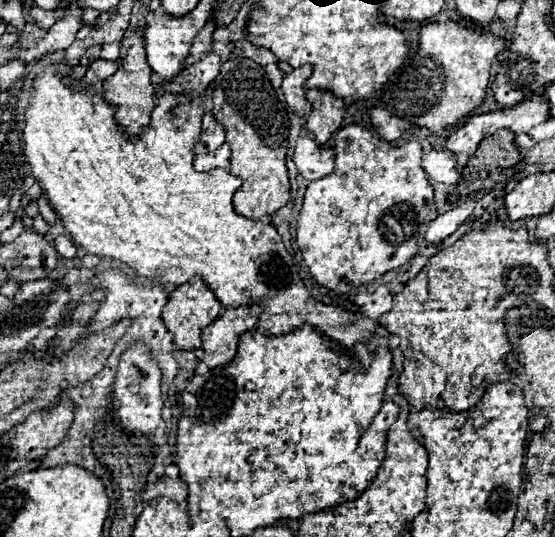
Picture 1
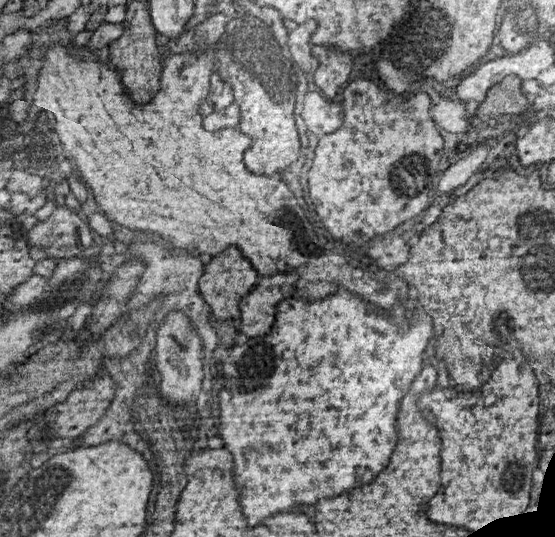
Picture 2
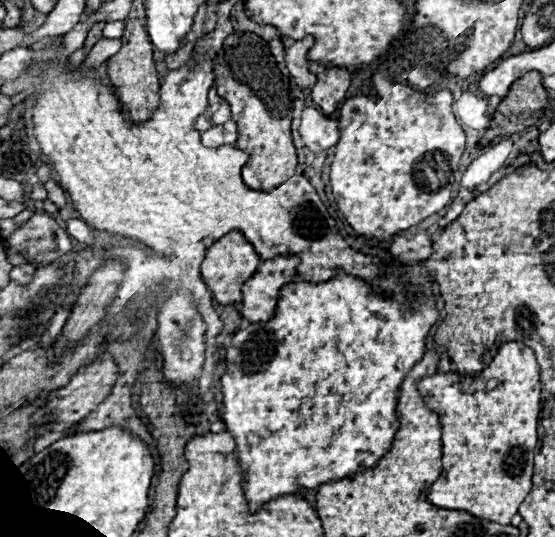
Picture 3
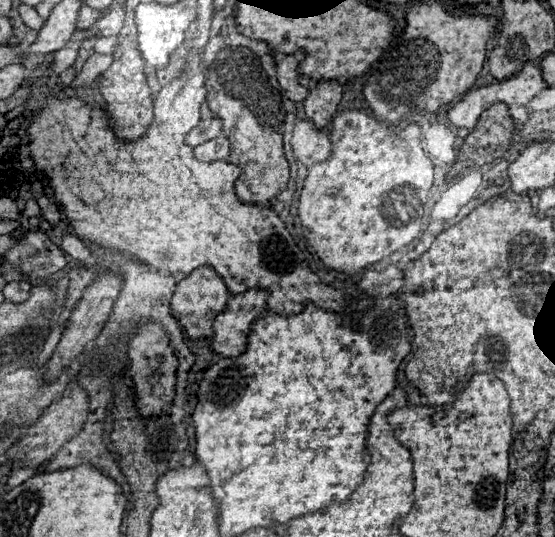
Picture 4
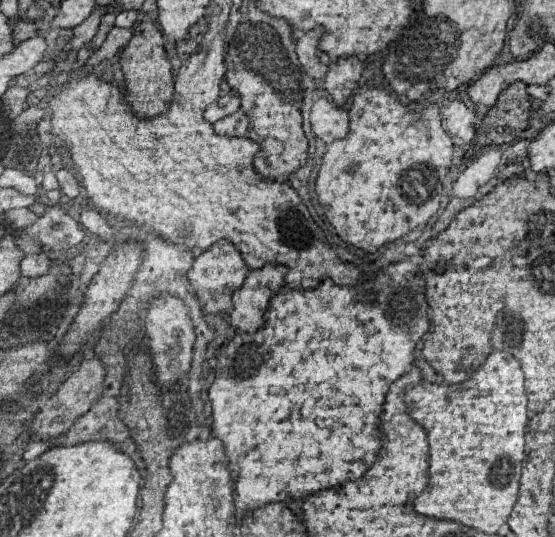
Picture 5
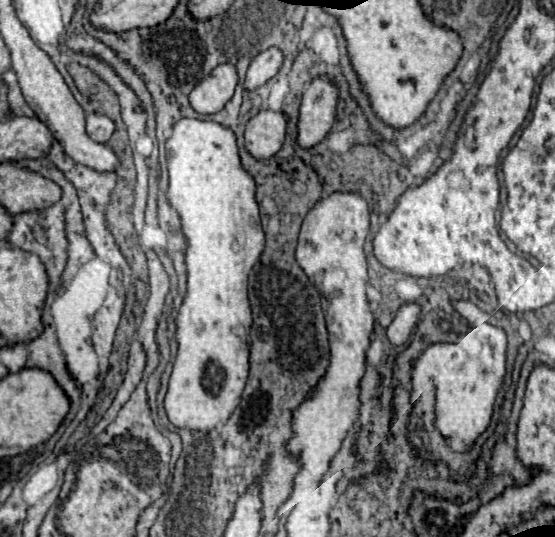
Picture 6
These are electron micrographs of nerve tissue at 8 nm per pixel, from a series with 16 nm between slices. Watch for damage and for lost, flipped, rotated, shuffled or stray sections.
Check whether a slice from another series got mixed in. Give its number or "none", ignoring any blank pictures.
6

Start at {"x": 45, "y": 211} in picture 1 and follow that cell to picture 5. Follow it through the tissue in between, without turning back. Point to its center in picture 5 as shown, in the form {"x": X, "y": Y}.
{"x": 69, "y": 186}

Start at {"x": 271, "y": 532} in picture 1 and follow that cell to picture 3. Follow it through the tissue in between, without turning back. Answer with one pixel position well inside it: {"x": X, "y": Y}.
{"x": 213, "y": 522}

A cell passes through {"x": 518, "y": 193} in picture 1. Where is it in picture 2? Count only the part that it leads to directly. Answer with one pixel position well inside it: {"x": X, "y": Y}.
{"x": 548, "y": 139}

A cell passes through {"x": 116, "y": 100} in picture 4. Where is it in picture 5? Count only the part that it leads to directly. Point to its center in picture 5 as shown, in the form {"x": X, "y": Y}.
{"x": 149, "y": 75}

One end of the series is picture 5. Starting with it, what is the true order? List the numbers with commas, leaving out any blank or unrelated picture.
5, 4, 3, 2, 1

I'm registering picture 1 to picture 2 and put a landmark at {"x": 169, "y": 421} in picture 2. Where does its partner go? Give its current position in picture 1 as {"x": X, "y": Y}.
{"x": 127, "y": 448}

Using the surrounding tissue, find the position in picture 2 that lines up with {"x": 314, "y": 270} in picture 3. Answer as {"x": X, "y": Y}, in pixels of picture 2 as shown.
{"x": 312, "y": 285}

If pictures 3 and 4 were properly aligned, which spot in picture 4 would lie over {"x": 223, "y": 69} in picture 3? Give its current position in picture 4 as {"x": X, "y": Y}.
{"x": 215, "y": 84}

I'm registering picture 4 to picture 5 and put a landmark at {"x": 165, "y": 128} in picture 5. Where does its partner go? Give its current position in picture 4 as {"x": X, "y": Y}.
{"x": 146, "y": 153}

